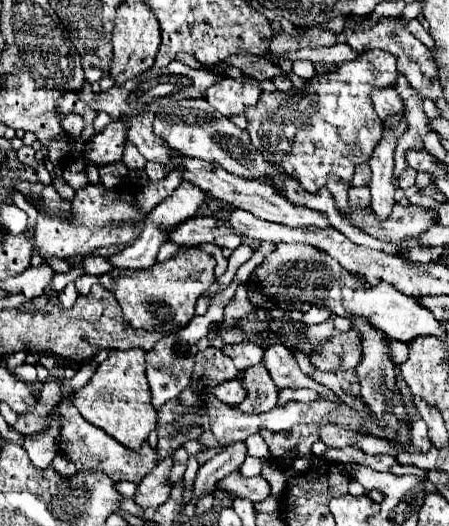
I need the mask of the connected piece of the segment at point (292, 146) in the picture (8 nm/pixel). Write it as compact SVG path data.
M380 48L366 50L356 60L340 64L332 74L316 74L308 90L264 92L258 104L246 110L246 132L262 156L298 178L306 192L318 192L330 176L350 184L354 168L368 162L382 136L382 120L374 114L370 90L374 86L394 86L396 78L398 70L392 54Z

